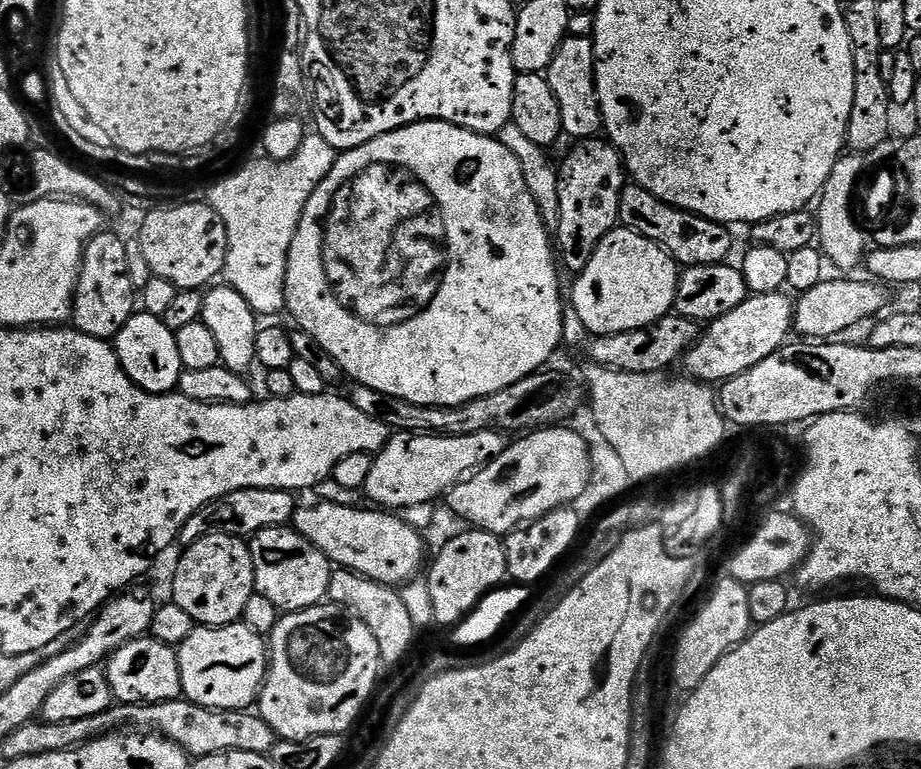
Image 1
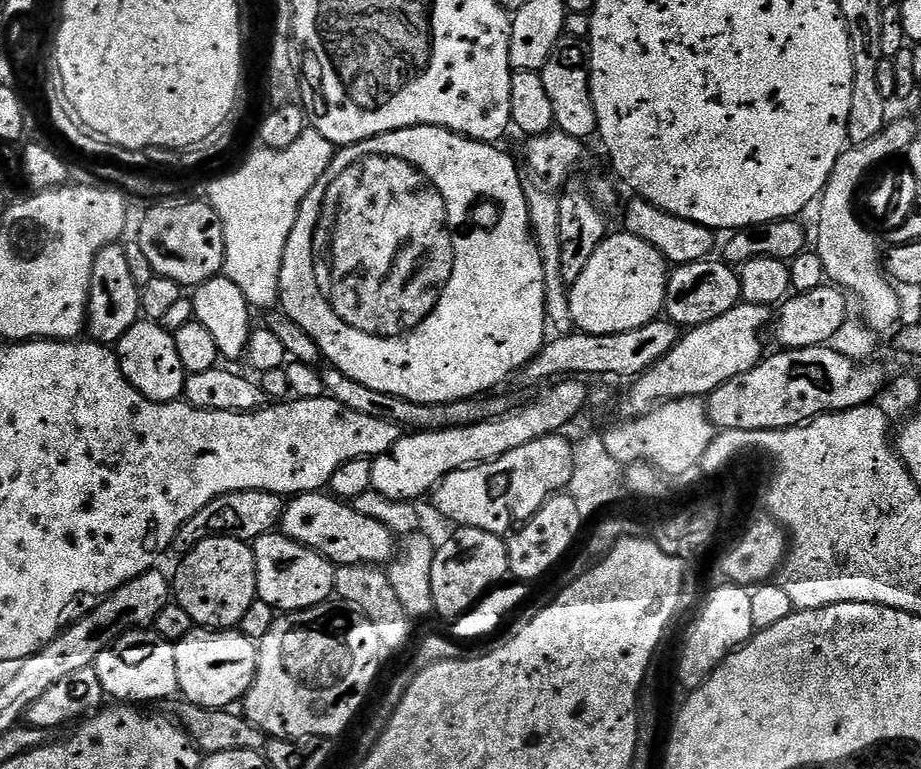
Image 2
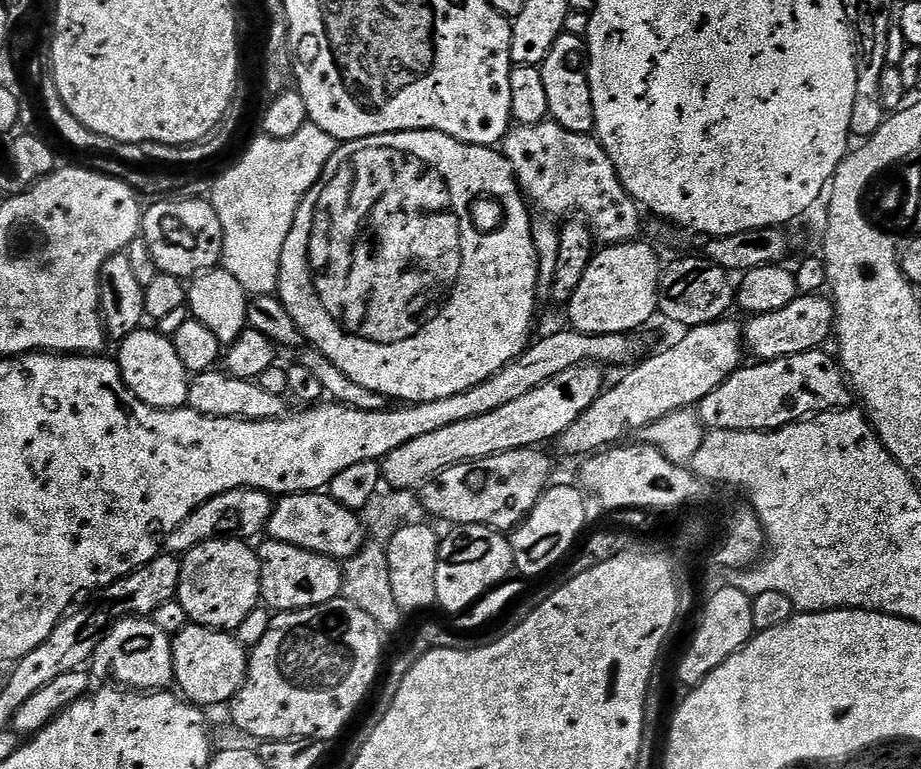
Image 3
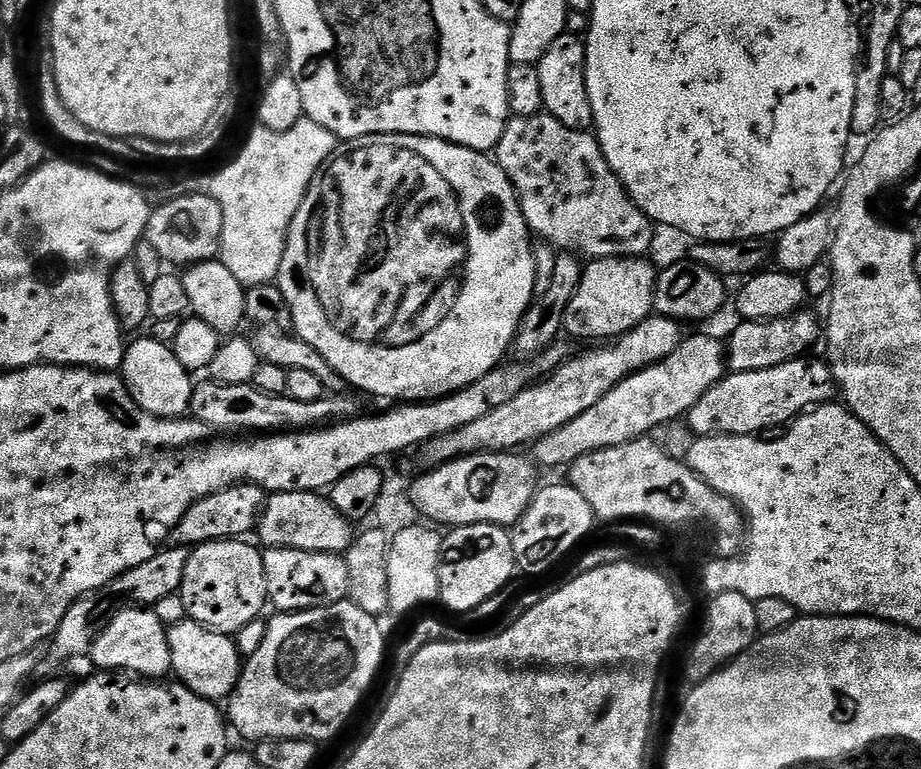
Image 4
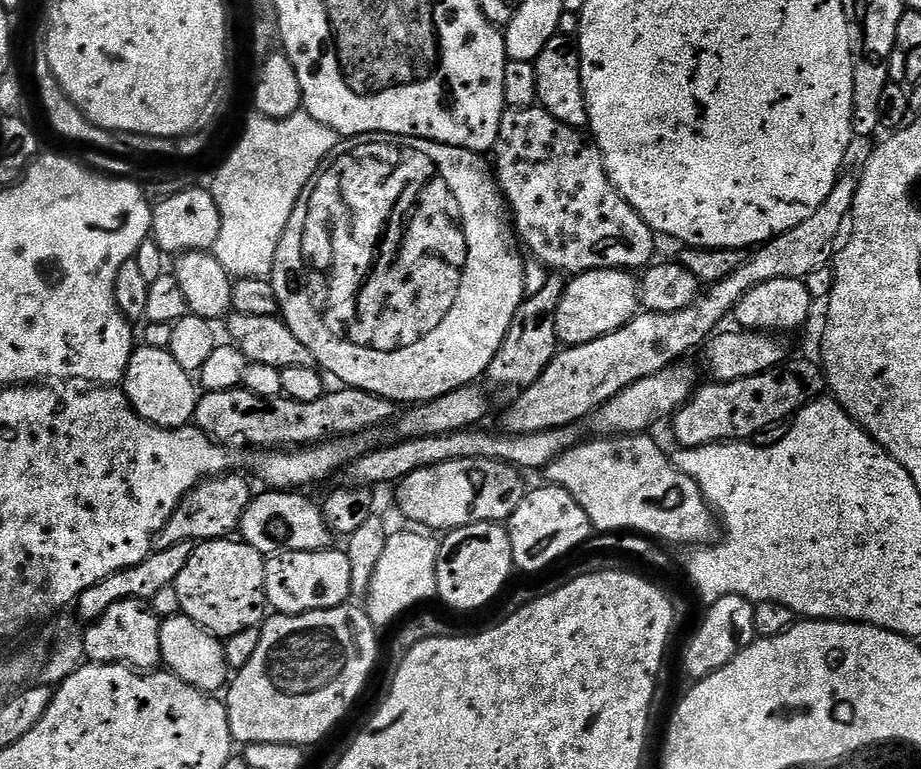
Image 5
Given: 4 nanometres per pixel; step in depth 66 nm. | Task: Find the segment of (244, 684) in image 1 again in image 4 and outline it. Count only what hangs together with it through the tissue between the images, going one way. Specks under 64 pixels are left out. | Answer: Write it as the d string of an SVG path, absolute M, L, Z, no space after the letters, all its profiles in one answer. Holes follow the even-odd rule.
M187 619L168 628L168 645L172 672L179 683L194 694L213 702L223 701L232 695L240 681L242 657L231 635L213 632L211 628L201 626L197 620Z

